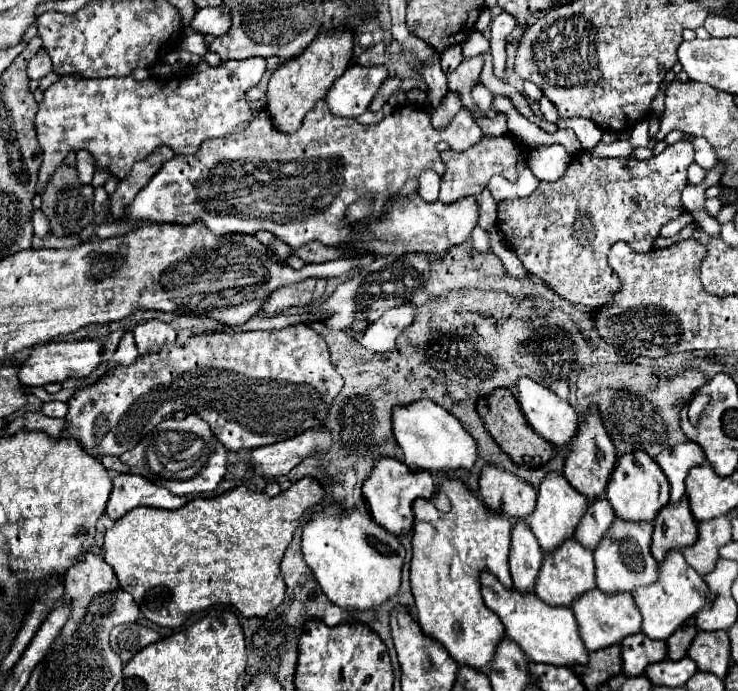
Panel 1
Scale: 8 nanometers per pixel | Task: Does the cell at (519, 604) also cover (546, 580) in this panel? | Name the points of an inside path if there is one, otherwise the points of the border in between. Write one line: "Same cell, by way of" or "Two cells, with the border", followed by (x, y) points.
Two cells, with the border (534, 594), (537, 595), (537, 597), (541, 599), (541, 601), (547, 603), (547, 605), (551, 605), (551, 607), (571, 608)

